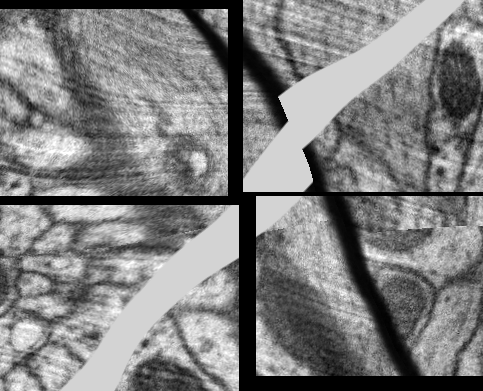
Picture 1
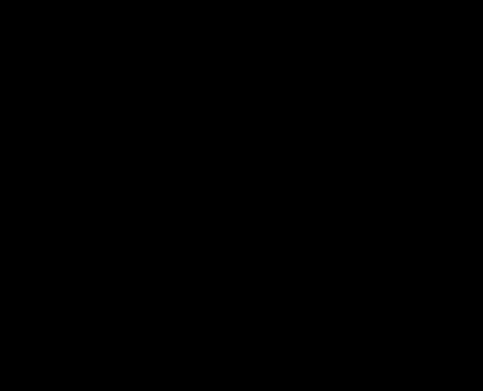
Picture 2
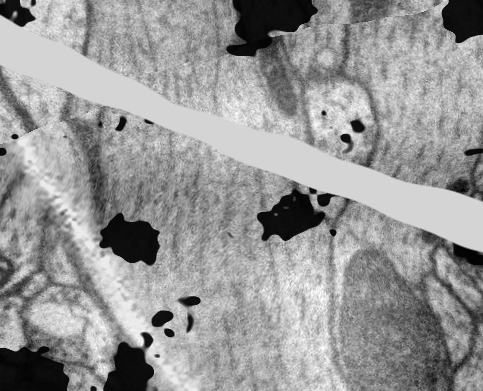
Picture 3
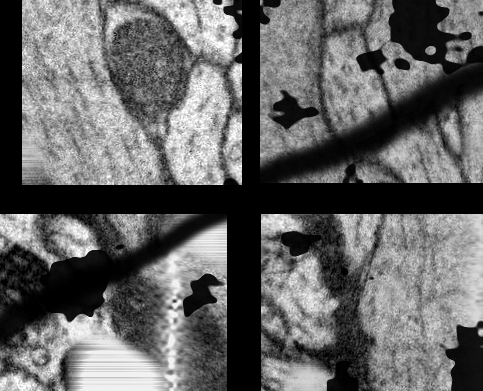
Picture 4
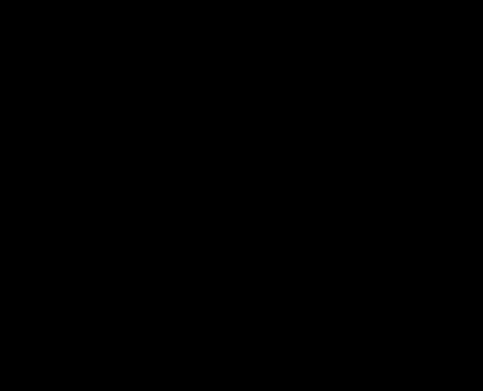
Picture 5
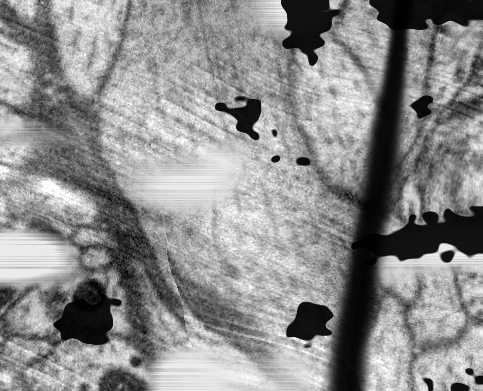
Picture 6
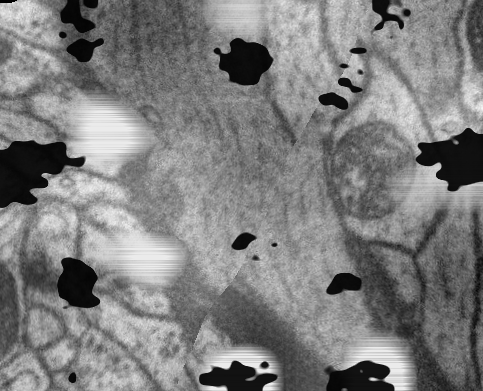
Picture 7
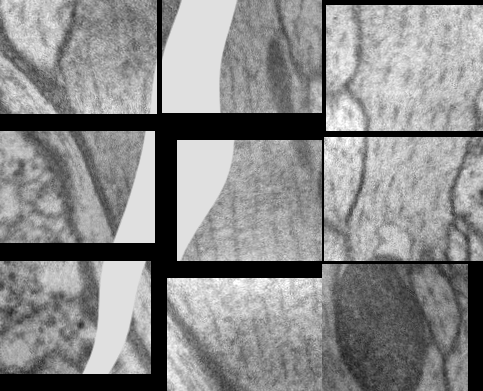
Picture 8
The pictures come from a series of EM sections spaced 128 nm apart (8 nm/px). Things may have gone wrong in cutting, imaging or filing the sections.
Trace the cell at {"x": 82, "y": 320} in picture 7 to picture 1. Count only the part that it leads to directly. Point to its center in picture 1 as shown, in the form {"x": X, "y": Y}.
{"x": 35, "y": 263}

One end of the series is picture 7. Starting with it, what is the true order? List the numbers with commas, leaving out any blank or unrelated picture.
7, 1, 4, 6, 8, 3

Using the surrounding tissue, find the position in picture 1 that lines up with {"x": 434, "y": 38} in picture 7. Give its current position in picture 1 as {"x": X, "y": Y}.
{"x": 396, "y": 78}

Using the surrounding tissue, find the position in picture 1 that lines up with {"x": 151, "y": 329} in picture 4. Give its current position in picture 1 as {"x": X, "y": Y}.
{"x": 221, "y": 343}

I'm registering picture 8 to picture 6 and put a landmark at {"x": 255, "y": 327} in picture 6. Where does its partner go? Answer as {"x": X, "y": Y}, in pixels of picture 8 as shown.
{"x": 245, "y": 362}

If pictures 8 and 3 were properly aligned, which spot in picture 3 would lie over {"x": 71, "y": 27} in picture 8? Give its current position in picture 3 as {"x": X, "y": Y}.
{"x": 84, "y": 31}

